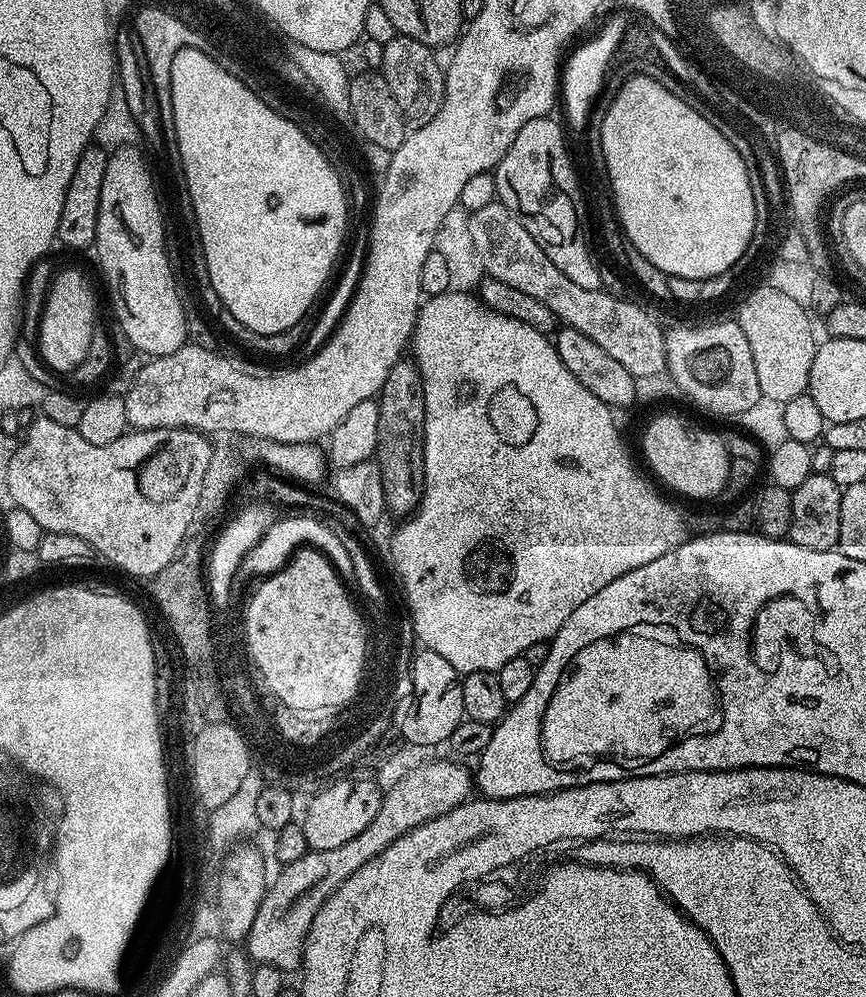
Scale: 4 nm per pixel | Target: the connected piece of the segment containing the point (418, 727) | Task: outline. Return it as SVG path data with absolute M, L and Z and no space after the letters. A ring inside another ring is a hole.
M420 650L412 657L413 690L410 693L412 705L400 720L400 732L409 745L417 749L428 748L431 744L443 745L454 734L454 726L466 719L462 706L462 676L446 662L446 658L427 650Z

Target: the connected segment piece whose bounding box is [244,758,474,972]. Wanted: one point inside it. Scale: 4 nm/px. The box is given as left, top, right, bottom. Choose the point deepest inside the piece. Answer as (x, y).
(276, 938)

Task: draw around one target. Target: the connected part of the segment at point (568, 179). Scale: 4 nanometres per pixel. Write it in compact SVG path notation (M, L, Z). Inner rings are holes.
M543 116L526 122L518 130L518 138L510 142L510 150L496 163L496 194L499 203L520 217L522 226L530 230L534 242L582 290L601 290L600 268L596 256L584 251L584 242L577 227L577 209L572 172L569 172L570 148L564 145L565 129L552 118Z

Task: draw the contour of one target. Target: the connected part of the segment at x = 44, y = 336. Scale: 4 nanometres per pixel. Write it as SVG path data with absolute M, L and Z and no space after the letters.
M76 268L60 272L48 288L48 297L44 300L44 313L40 316L40 356L56 372L75 373L78 362L86 358L86 349L90 347L90 338L98 327L96 320L96 296L92 293L92 284Z

